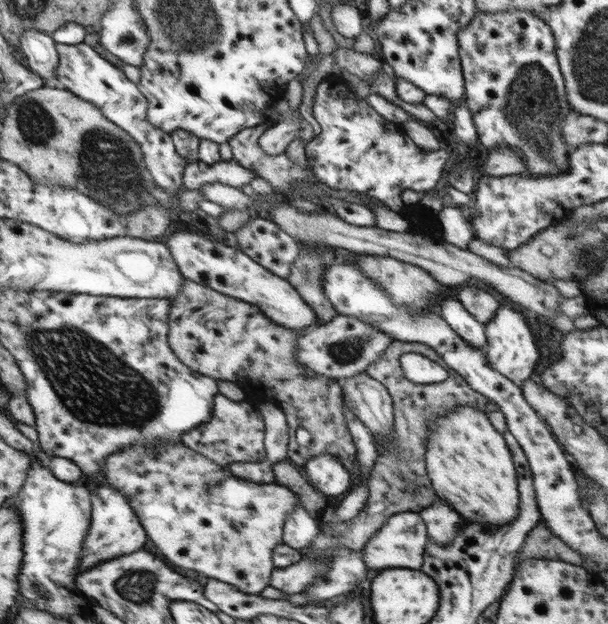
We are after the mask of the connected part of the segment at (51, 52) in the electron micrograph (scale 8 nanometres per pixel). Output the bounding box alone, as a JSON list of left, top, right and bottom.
[22,30,61,86]

